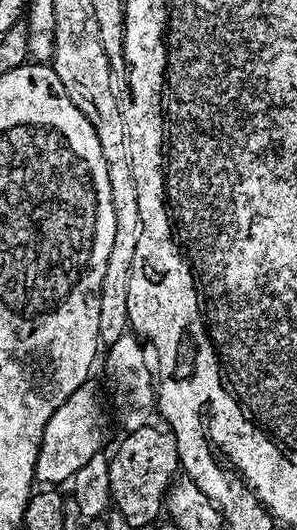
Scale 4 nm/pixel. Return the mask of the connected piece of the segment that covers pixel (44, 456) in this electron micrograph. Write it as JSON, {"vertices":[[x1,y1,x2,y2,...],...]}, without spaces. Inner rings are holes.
{"vertices":[[88,380,77,388,69,398,58,406,57,410,50,416,49,422,43,431,39,441,37,466,35,467,35,478,38,483,47,486,59,486,59,483,70,481,77,470,89,459,100,455,107,440,107,432,113,420,109,411,109,404,102,390]]}

